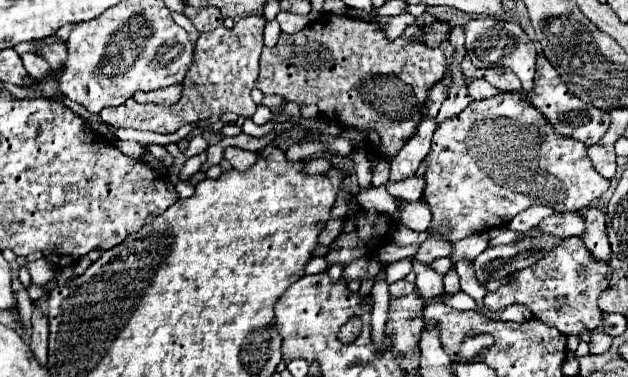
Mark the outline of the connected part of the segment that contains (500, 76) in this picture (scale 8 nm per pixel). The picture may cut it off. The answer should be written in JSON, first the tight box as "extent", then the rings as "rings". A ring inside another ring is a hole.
{"extent":[485,68,521,92],"rings":[[[489,68],[485,72],[485,80],[499,88],[499,90],[505,90],[505,92],[513,92],[513,90],[521,90],[521,82],[519,78],[511,72],[511,70],[505,70],[505,68]]]}

